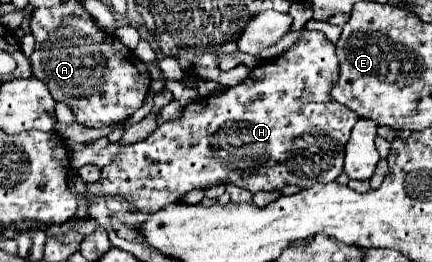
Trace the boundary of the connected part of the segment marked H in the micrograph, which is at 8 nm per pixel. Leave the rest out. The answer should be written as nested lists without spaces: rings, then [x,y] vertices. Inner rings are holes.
[[[302,32],[298,36],[298,40],[284,54],[280,54],[274,60],[266,60],[266,62],[258,64],[256,68],[252,68],[250,76],[242,84],[232,86],[232,88],[226,88],[226,90],[222,90],[222,92],[218,92],[214,96],[206,96],[206,98],[200,98],[200,100],[188,104],[182,110],[182,116],[180,118],[160,124],[154,130],[154,134],[150,134],[148,138],[144,138],[142,142],[136,142],[134,146],[122,148],[122,154],[118,154],[118,158],[114,158],[114,162],[110,162],[108,166],[102,168],[102,178],[96,184],[90,184],[88,186],[88,194],[90,196],[94,196],[94,194],[120,194],[136,210],[150,212],[152,214],[154,210],[160,210],[162,206],[166,206],[170,202],[182,200],[184,194],[188,194],[190,190],[204,190],[204,188],[216,186],[216,184],[234,184],[234,186],[246,188],[246,190],[250,190],[254,194],[254,192],[260,192],[260,190],[264,190],[264,192],[276,192],[276,190],[282,190],[284,186],[290,186],[290,184],[300,186],[300,188],[310,188],[316,182],[322,182],[322,184],[334,182],[342,174],[344,146],[348,142],[348,136],[350,136],[352,126],[358,122],[358,116],[352,110],[348,110],[346,106],[342,106],[342,104],[338,104],[338,102],[332,100],[330,90],[336,84],[336,80],[338,80],[338,58],[336,58],[334,44],[322,32]]]

